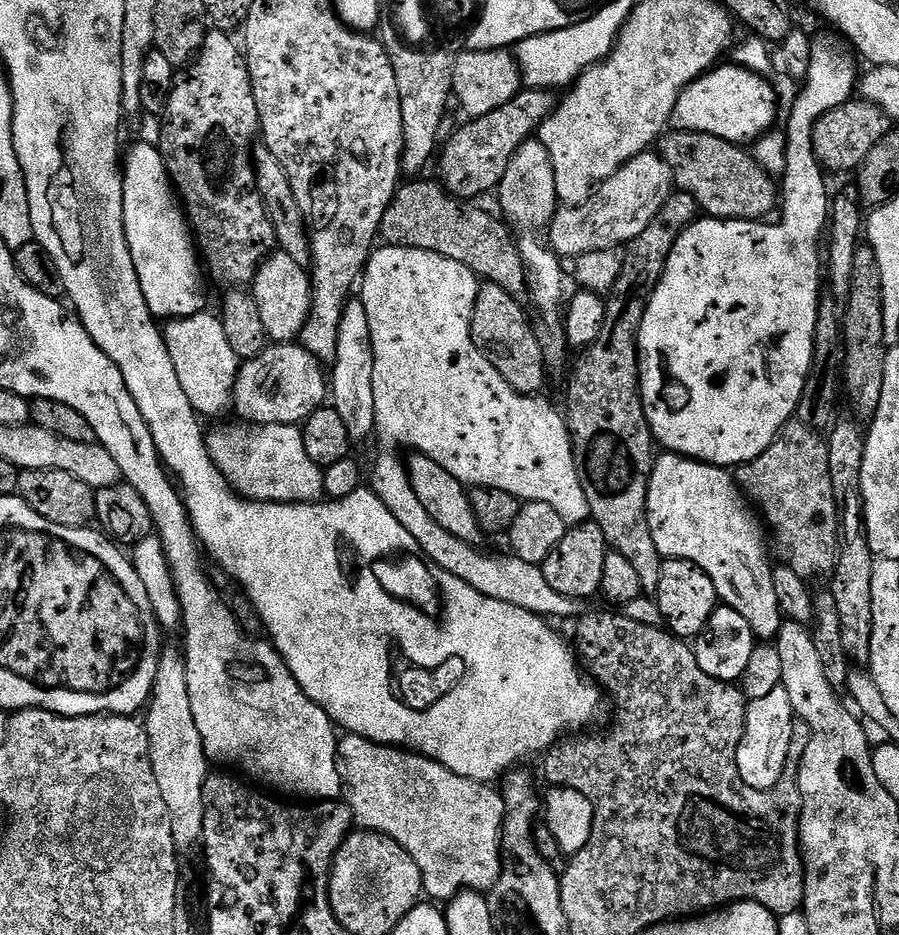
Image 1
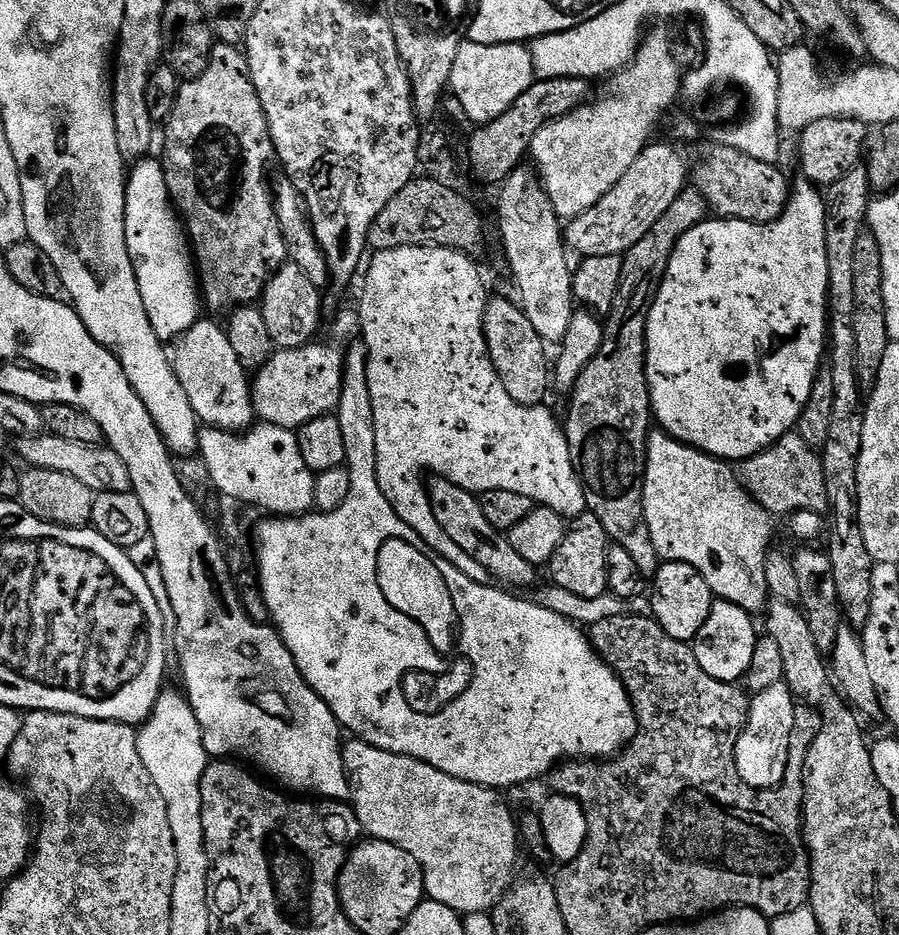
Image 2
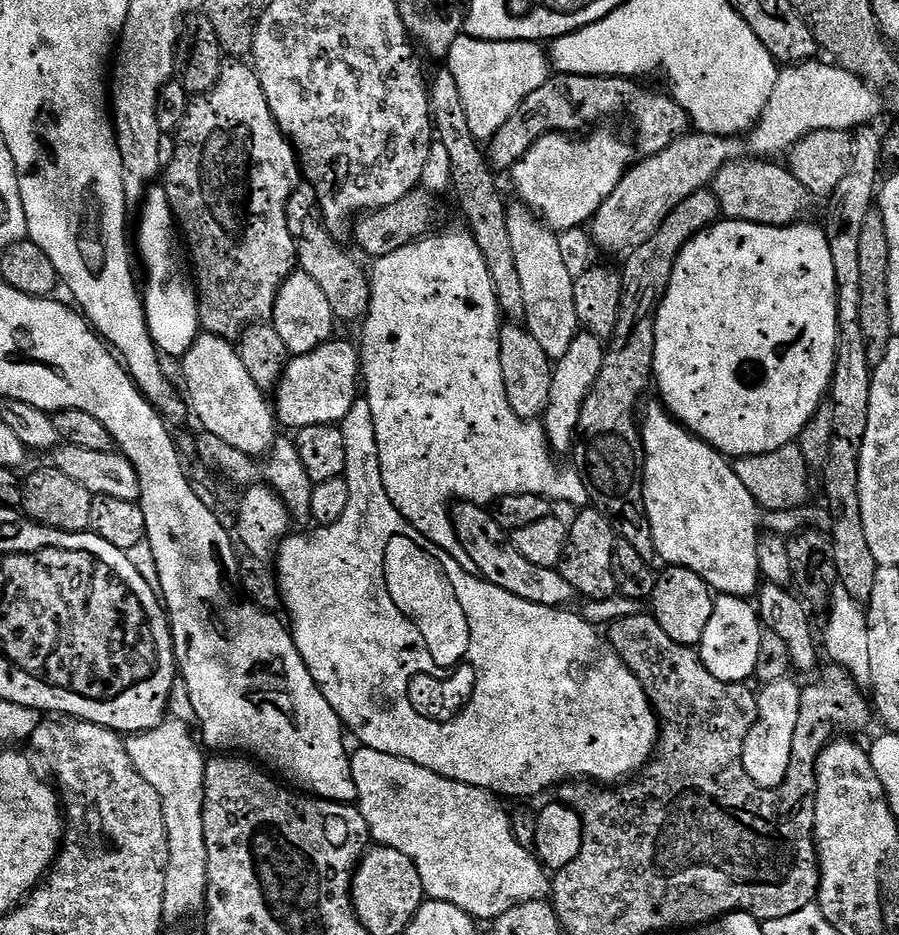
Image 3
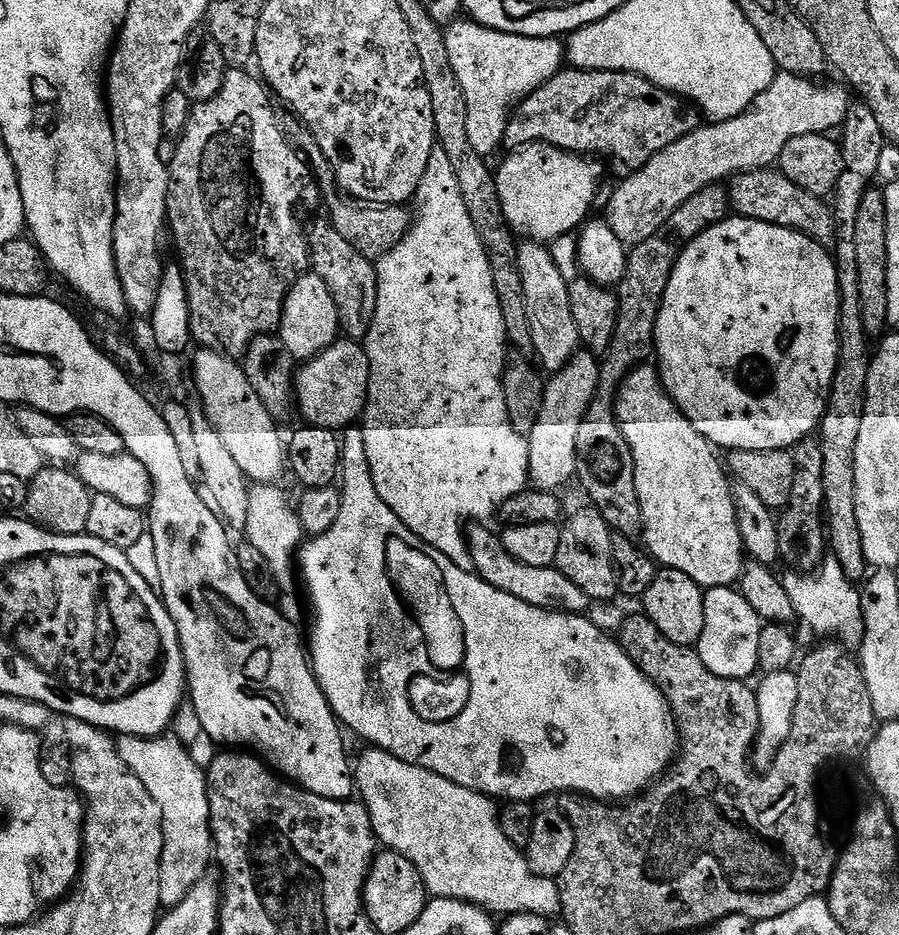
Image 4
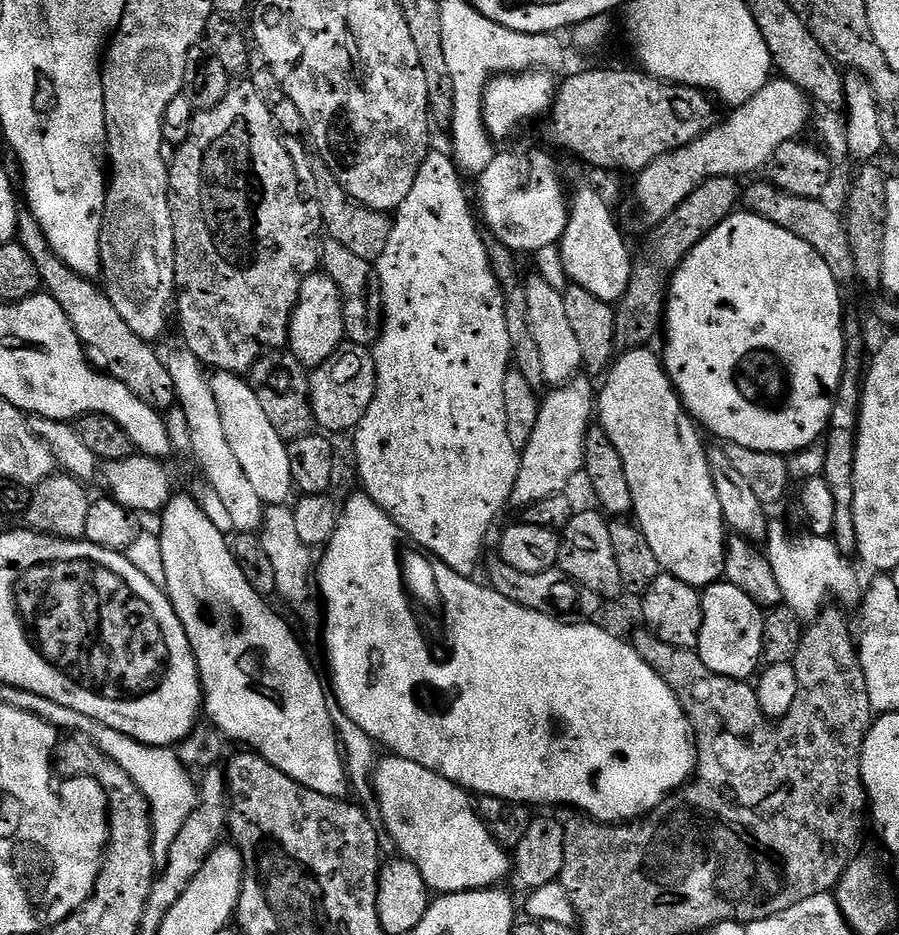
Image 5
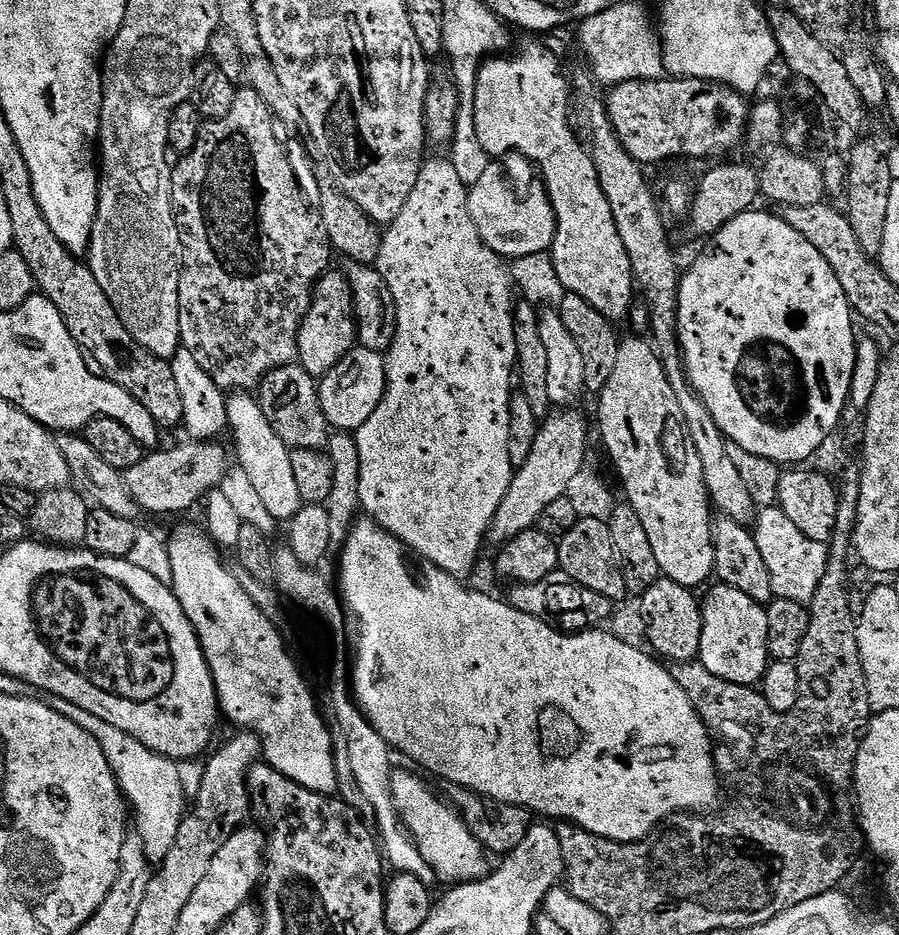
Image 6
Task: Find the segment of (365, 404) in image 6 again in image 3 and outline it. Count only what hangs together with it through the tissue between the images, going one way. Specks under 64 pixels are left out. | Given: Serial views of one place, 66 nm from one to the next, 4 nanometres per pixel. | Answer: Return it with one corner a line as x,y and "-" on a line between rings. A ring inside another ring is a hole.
333,338
301,356
292,356
274,389
274,416
291,430
319,424
339,425
362,388
360,349
348,340

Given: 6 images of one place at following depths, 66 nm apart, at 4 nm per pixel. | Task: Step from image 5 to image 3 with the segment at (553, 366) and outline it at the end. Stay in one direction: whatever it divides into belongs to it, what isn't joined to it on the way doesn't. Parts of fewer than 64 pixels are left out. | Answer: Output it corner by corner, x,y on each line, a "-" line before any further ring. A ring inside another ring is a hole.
511,203
507,210
510,243
513,244
514,262
517,263
522,295
526,301
523,323
528,332
546,350
549,361
555,362
566,354
567,347
576,337
580,319
574,310
574,280
563,261
560,239
537,216
537,213
522,203

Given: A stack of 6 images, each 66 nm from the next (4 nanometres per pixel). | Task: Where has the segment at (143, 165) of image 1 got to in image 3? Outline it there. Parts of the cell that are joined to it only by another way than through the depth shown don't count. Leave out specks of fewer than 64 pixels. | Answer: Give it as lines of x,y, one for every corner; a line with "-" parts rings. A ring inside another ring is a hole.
149,187
138,211
140,221
136,224
134,248
135,251
136,248
140,251
140,260
144,263
145,274
148,275
148,281
142,284
144,317
157,352
165,357
182,358
188,353
197,336
201,335
202,329
196,301
196,286
190,275
189,265
182,259
181,249
180,252
176,249
178,225
164,187

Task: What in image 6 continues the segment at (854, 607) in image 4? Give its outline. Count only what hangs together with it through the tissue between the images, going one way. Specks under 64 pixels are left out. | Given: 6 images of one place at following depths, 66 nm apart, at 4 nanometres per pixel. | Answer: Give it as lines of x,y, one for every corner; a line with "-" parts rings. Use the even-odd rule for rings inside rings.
779,506
757,511
754,535
758,542
758,551
770,570
770,582
774,585
773,597
777,600
790,598
790,602
802,605
811,602
818,590
818,582
822,582
822,574
826,574
829,545
806,538

